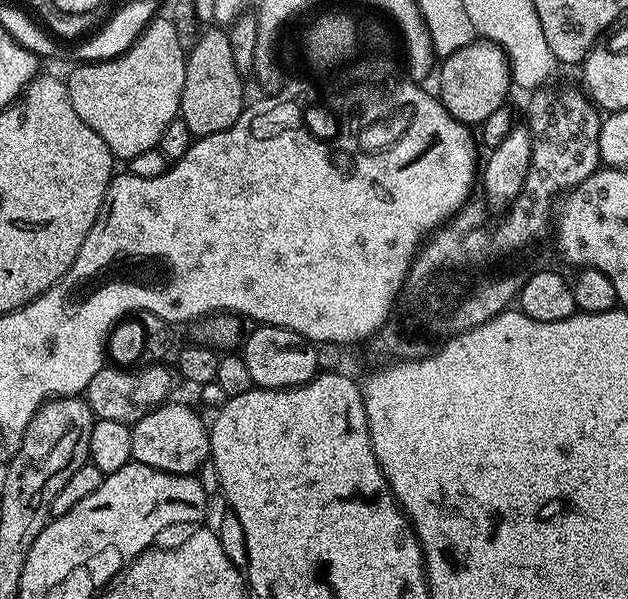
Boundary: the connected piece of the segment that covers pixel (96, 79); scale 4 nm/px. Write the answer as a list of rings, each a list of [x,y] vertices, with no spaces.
[[[154,18],[147,30],[137,38],[136,43],[124,55],[118,55],[116,59],[106,59],[100,63],[81,63],[77,65],[77,68],[70,75],[67,75],[69,96],[71,97],[71,105],[75,105],[75,113],[79,113],[79,117],[83,117],[83,121],[87,121],[87,125],[91,125],[91,129],[95,129],[95,133],[99,133],[99,137],[103,137],[103,141],[107,141],[107,149],[113,154],[114,160],[117,161],[134,159],[139,157],[139,153],[147,153],[147,149],[157,147],[163,137],[163,129],[167,129],[167,125],[171,125],[171,121],[178,118],[181,110],[181,94],[183,93],[183,81],[185,80],[187,51],[186,48],[181,46],[181,35],[175,29],[172,18],[161,18]]]

